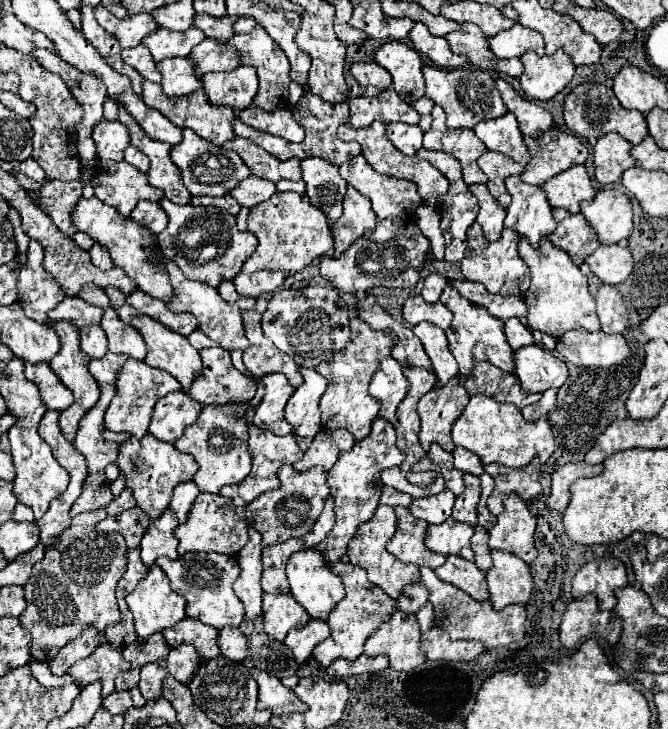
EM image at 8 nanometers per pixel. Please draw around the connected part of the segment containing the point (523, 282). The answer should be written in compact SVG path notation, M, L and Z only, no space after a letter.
M474 223L470 229L468 229L468 237L470 237L470 249L472 249L472 255L470 257L464 257L460 261L460 269L462 269L462 275L464 279L468 281L478 281L482 283L490 293L496 293L496 295L504 295L504 297L522 297L528 287L530 287L530 271L526 267L526 263L520 259L518 251L516 251L516 245L520 241L520 235L516 231L510 231L510 229L504 229L502 237L496 241L496 243L488 243L484 239L484 233L480 229L478 223Z

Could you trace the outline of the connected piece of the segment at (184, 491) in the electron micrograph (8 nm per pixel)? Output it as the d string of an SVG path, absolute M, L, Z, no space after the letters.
M188 481L188 483L180 483L176 489L174 489L174 495L172 495L172 503L170 503L170 511L178 517L180 523L184 523L188 519L188 513L190 513L190 507L194 505L194 499L198 495L198 487L194 481Z

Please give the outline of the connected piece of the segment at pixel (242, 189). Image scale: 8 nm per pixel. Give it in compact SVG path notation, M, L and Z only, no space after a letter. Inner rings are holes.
M250 175L234 191L230 191L230 195L234 199L238 199L238 203L242 207L254 207L256 203L270 199L274 193L276 193L276 185L272 181L266 181L266 179L254 177L254 175Z

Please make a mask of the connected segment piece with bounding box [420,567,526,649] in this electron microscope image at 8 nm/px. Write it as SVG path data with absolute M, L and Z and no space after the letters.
M422 567L422 581L430 593L430 603L434 607L434 617L436 623L442 625L450 639L466 639L466 641L482 641L486 649L496 649L496 647L506 647L514 641L520 641L524 637L524 623L526 623L526 609L522 605L510 605L502 611L494 611L490 601L474 601L470 595L466 595L462 589L444 583L436 577L436 573L428 567Z

